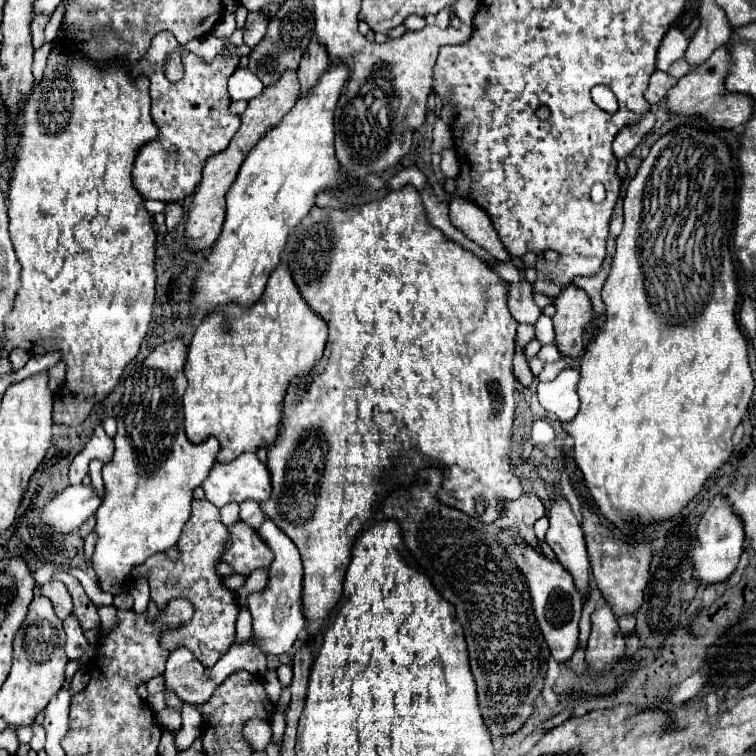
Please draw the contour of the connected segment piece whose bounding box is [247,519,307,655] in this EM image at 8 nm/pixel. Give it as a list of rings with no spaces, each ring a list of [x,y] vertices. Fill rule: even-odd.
[[[267,519],[259,527],[259,537],[267,543],[267,547],[273,551],[275,557],[269,567],[267,587],[263,591],[251,593],[247,597],[247,607],[253,615],[253,635],[261,639],[263,651],[267,651],[267,655],[281,655],[291,649],[291,645],[297,641],[299,633],[305,629],[305,623],[307,623],[303,615],[303,607],[301,607],[303,567],[301,567],[301,557],[295,543],[271,519]]]

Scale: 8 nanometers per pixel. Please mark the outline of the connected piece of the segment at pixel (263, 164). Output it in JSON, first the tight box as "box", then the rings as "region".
{"box":[193,62,347,317],"region":[[[341,62],[329,65],[319,81],[297,99],[285,119],[273,127],[243,161],[237,181],[227,193],[225,227],[195,279],[193,315],[205,317],[211,309],[229,301],[245,307],[255,303],[271,271],[279,265],[289,231],[295,229],[315,205],[317,193],[347,185],[333,147],[333,111],[347,77],[347,65]]]}

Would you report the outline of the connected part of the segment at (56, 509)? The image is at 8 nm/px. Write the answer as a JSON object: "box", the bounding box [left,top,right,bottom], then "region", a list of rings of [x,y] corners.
{"box":[41,485,101,533],"region":[[[69,485],[41,507],[41,525],[51,533],[71,533],[99,509],[101,497],[91,485]]]}

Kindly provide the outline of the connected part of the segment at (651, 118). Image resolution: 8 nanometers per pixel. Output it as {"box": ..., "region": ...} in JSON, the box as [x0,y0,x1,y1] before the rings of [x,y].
{"box":[613,113,655,159],"region":[[[647,113],[637,125],[633,127],[625,127],[623,131],[617,133],[615,141],[613,141],[613,153],[617,159],[625,159],[641,141],[641,137],[653,129],[653,123],[655,123],[655,115],[653,113]]]}

